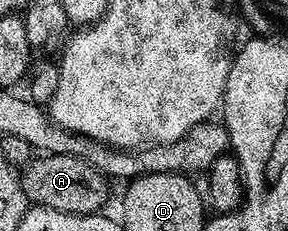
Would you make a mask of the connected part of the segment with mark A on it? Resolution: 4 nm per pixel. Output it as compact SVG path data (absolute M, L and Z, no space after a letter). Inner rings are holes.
M69 154L40 155L22 169L19 184L32 205L61 210L73 215L98 213L109 194L106 175L85 162L80 156Z

